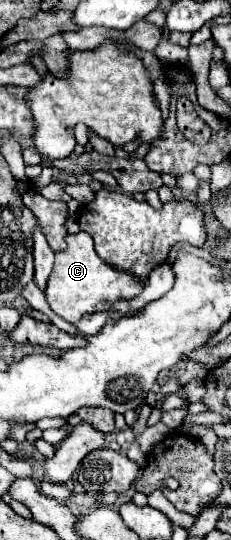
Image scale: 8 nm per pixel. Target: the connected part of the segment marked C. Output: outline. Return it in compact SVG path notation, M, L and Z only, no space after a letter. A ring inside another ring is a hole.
M80 231L76 235L66 235L66 243L68 247L64 251L56 253L56 263L54 263L54 271L46 283L46 301L50 305L50 309L66 319L68 323L78 323L82 319L82 315L86 313L94 313L94 311L108 311L112 309L114 303L118 301L130 301L136 295L140 295L140 291L144 289L144 285L140 281L136 281L132 275L112 269L108 267L94 251L94 241L88 233Z

